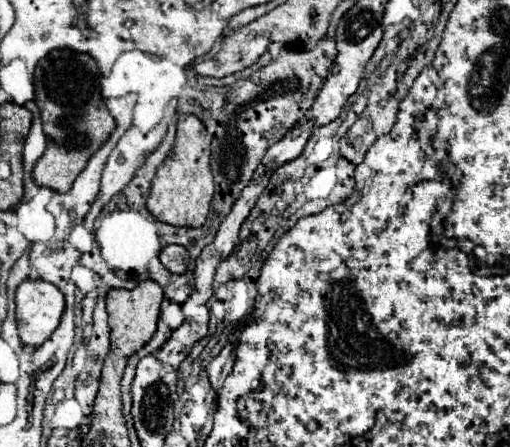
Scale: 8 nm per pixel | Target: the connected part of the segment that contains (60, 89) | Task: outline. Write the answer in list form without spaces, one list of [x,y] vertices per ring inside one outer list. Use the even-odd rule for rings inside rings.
[[[58,49],[38,61],[34,71],[36,105],[42,113],[48,147],[34,165],[34,183],[66,193],[84,171],[88,159],[108,141],[116,123],[100,95],[100,69],[86,53]]]

